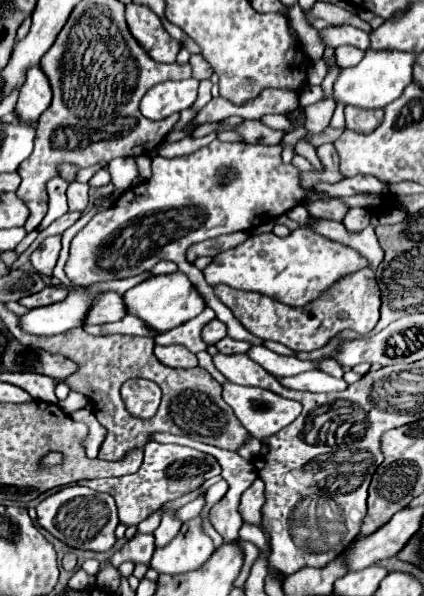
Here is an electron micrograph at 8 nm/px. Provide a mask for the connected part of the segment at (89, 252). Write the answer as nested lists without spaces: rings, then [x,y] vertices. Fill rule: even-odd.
[[[214,140],[208,146],[186,154],[178,158],[152,158],[152,178],[146,180],[146,184],[138,184],[122,192],[122,196],[108,208],[98,212],[70,242],[70,258],[64,266],[66,276],[78,284],[78,286],[90,286],[106,280],[120,280],[130,278],[142,272],[148,272],[154,264],[160,260],[172,260],[178,264],[178,268],[188,270],[186,266],[186,250],[188,246],[216,238],[222,234],[232,232],[250,232],[258,228],[260,224],[266,224],[270,220],[276,220],[278,216],[286,214],[298,204],[304,204],[310,192],[322,194],[326,198],[346,198],[354,194],[364,192],[382,192],[386,184],[380,184],[380,180],[374,180],[374,176],[352,176],[338,184],[326,184],[318,182],[312,186],[312,190],[304,188],[300,182],[302,172],[294,164],[284,164],[282,158],[282,146],[250,146],[244,142],[220,142]]]

